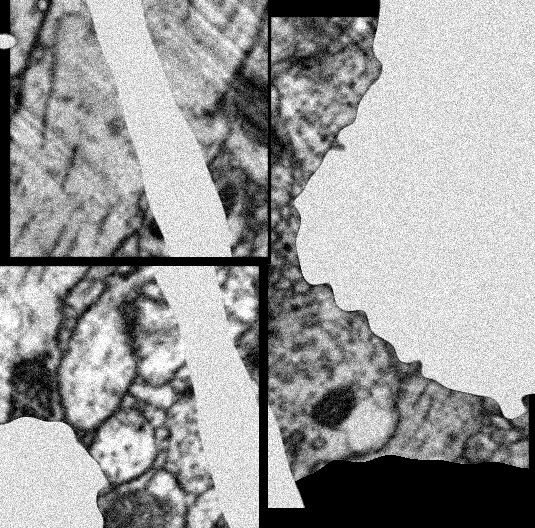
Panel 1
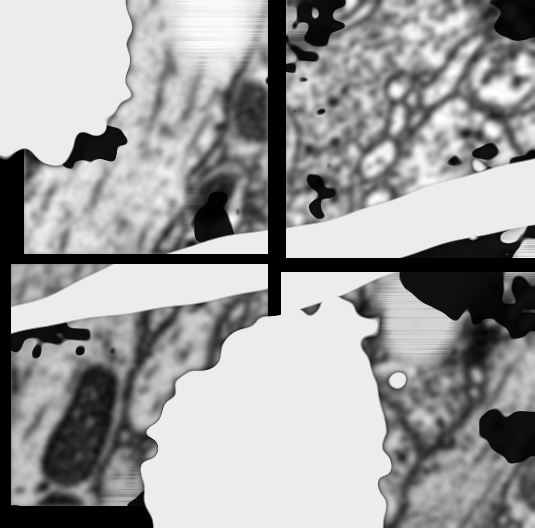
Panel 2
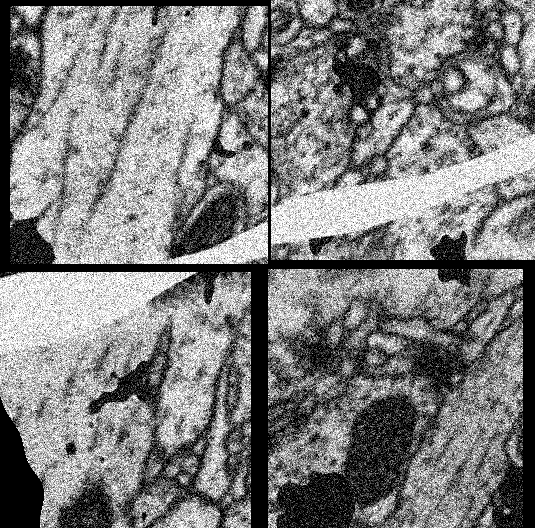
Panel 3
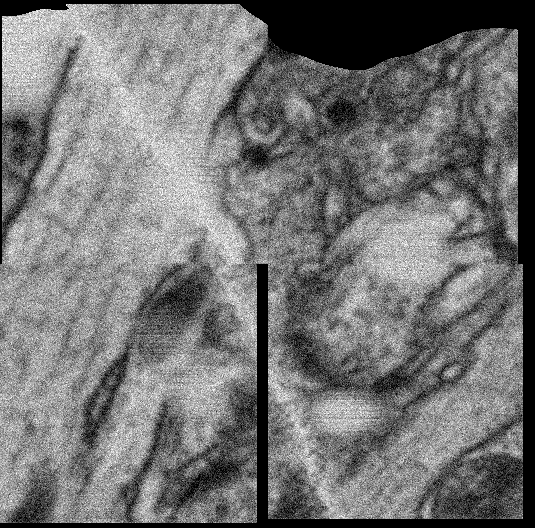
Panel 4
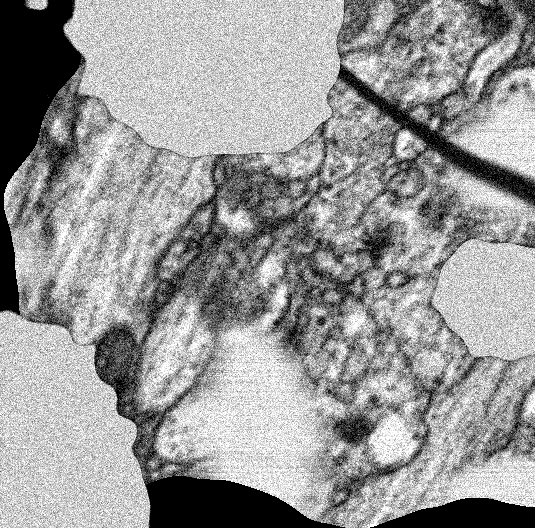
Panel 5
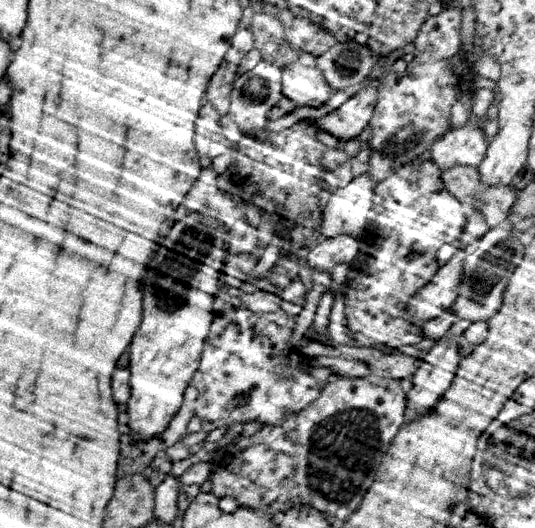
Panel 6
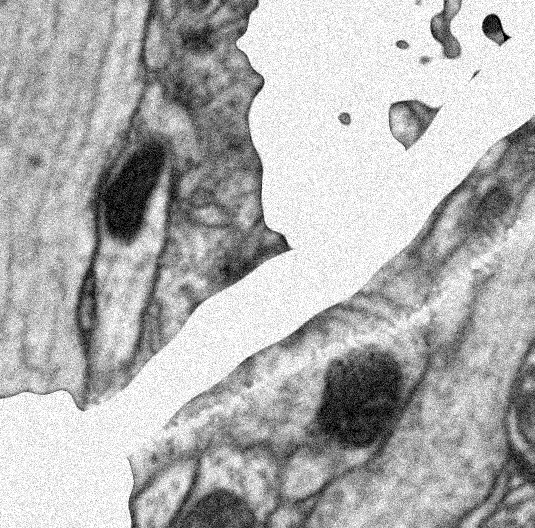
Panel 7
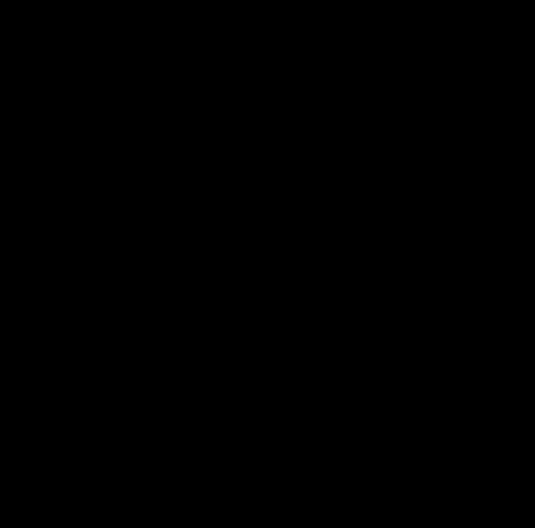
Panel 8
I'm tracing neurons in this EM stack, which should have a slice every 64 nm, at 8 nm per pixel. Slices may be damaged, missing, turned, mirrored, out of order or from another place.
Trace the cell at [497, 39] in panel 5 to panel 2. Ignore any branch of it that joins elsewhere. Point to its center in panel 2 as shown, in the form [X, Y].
[446, 83]

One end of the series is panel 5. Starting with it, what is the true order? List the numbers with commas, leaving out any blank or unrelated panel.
5, 1, 2, 4, 3, 7, 6

